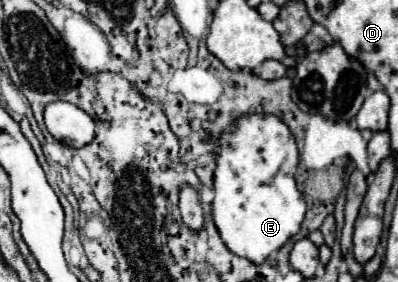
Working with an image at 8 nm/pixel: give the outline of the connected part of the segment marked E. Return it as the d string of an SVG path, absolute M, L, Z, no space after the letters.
M270 114L242 116L234 122L234 132L220 138L214 172L216 198L212 208L216 228L234 254L262 264L298 234L306 202L296 188L296 168L296 140L290 130Z

